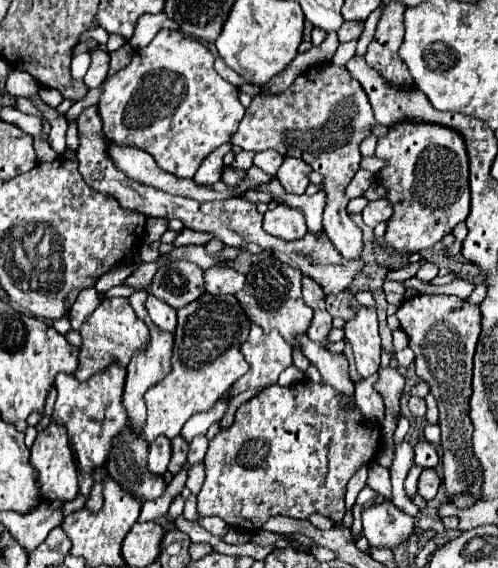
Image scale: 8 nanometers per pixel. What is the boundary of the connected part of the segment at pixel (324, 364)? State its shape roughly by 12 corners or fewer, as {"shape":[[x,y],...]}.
{"shape":[[303,336],[301,352],[339,396],[353,398],[347,356]]}

